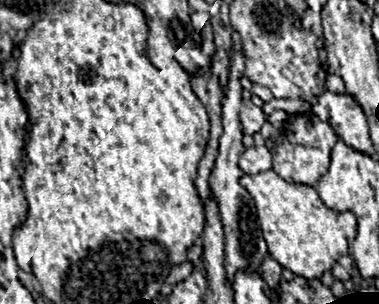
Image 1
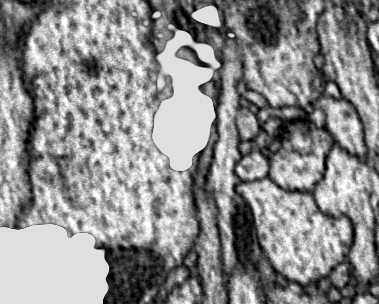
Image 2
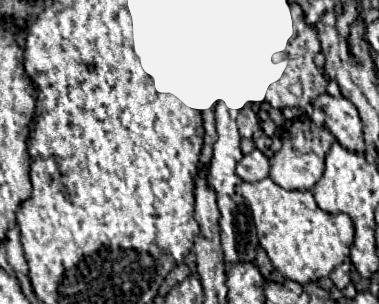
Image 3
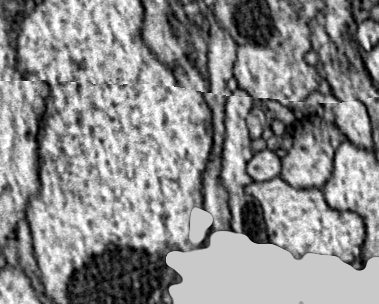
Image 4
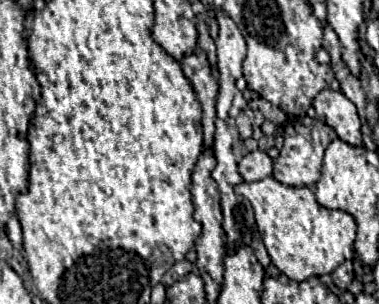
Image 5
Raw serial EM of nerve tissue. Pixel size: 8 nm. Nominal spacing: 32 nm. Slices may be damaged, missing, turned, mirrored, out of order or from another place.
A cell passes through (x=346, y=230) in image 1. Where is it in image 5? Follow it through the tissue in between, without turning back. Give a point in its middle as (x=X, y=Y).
(x=304, y=241)

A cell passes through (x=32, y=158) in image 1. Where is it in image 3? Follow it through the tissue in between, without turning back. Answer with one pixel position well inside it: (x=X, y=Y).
(x=113, y=152)

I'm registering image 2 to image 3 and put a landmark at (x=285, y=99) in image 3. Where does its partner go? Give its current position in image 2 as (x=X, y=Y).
(x=285, y=99)

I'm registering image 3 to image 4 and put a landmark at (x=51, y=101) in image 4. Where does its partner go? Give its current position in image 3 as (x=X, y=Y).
(x=41, y=101)

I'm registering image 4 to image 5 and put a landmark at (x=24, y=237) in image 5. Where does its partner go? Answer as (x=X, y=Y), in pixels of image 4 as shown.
(x=34, y=237)

